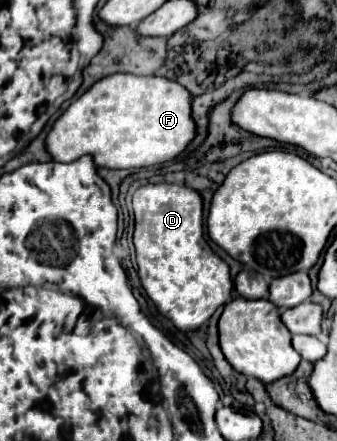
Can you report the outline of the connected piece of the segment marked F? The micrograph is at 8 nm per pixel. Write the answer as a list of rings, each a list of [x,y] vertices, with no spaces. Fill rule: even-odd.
[[[114,73],[96,81],[82,97],[78,97],[52,125],[52,131],[46,137],[46,149],[52,159],[60,163],[72,163],[82,155],[94,155],[98,167],[108,169],[138,169],[158,165],[170,159],[176,159],[196,137],[196,121],[192,117],[192,93],[168,77],[158,75],[130,75]]]

